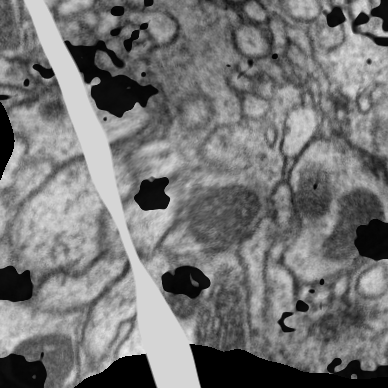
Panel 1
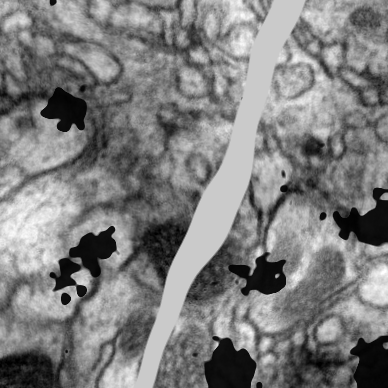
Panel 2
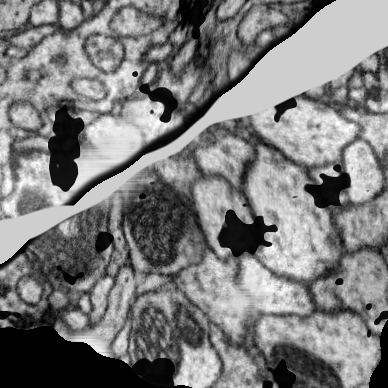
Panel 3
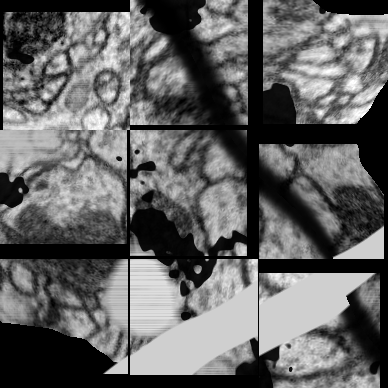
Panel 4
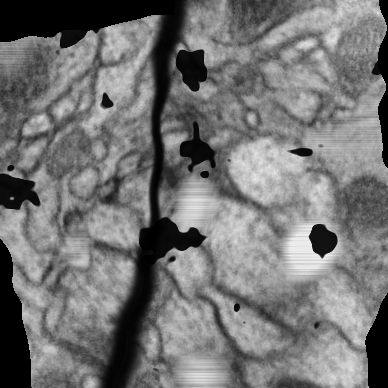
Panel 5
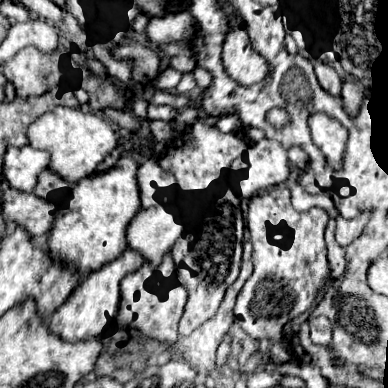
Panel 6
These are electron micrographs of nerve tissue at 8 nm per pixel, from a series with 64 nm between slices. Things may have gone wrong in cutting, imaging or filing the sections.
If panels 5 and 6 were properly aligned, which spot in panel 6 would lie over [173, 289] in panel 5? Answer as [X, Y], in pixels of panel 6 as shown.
[166, 261]

